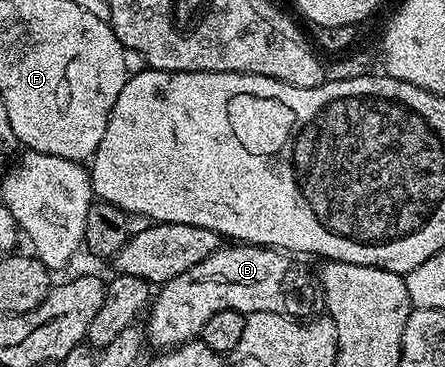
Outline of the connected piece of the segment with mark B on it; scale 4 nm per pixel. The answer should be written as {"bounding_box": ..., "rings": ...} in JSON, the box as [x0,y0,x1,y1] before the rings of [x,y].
{"bounding_box":[144,243,324,351],"rings":[[[230,243],[216,250],[212,255],[208,255],[208,259],[204,259],[204,263],[196,263],[192,271],[184,271],[184,275],[176,275],[176,279],[167,281],[157,290],[148,309],[150,322],[144,325],[149,344],[159,345],[157,348],[165,351],[173,349],[176,345],[182,345],[185,341],[193,341],[201,334],[202,328],[212,315],[229,309],[245,315],[268,311],[295,319],[306,319],[317,314],[324,305],[321,284],[316,280],[315,274],[313,277],[312,274],[305,273],[293,260],[297,261],[285,252],[265,245]]]}

